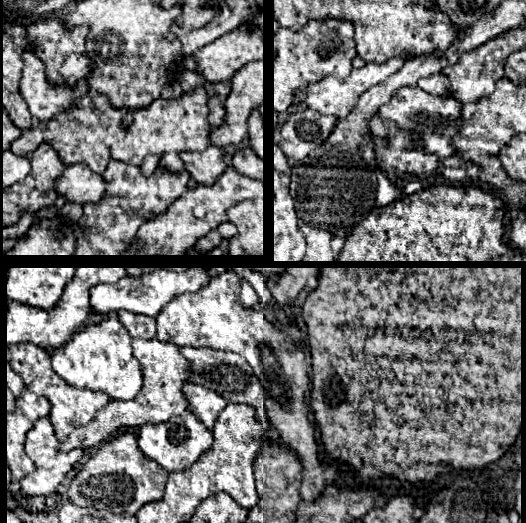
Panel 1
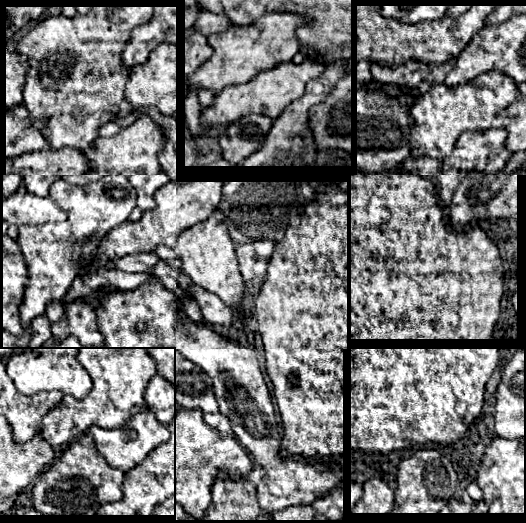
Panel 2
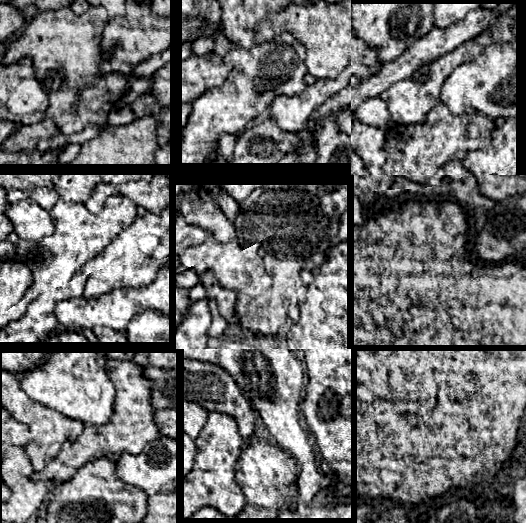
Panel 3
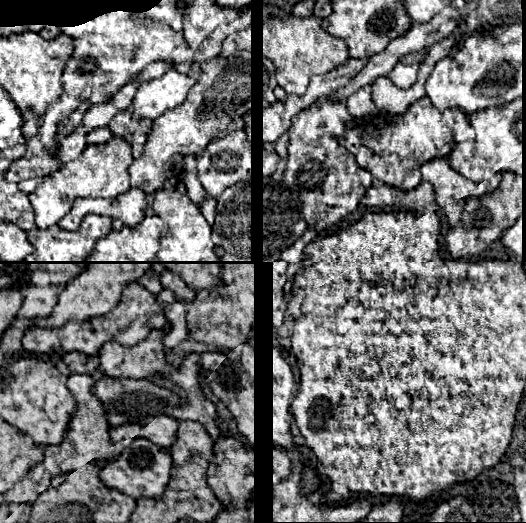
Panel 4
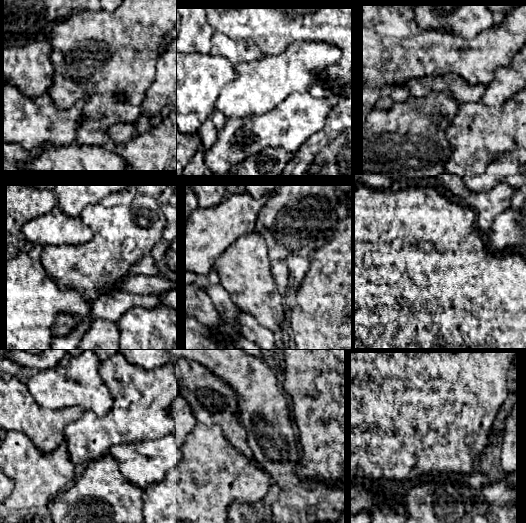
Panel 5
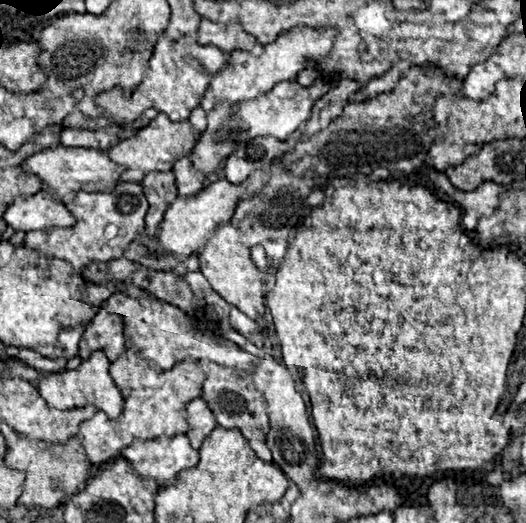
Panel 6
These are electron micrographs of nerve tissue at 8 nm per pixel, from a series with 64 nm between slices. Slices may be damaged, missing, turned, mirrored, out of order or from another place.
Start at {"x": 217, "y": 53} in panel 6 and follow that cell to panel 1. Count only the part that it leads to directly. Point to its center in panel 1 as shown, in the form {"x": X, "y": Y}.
{"x": 221, "y": 61}

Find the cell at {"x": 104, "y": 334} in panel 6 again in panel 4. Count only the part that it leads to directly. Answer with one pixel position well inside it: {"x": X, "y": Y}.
{"x": 81, "y": 364}

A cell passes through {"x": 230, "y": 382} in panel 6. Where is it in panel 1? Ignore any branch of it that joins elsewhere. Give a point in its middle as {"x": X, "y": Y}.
{"x": 224, "y": 372}

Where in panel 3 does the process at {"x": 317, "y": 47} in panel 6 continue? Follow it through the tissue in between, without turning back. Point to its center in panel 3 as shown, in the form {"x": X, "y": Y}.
{"x": 259, "y": 75}

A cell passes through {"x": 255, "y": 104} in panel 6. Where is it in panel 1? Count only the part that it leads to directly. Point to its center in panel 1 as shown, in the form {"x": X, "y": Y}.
{"x": 335, "y": 97}

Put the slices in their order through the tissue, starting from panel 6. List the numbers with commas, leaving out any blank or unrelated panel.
6, 5, 2, 1, 3, 4

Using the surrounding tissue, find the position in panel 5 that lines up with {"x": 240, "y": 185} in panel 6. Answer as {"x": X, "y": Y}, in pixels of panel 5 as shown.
{"x": 261, "y": 199}

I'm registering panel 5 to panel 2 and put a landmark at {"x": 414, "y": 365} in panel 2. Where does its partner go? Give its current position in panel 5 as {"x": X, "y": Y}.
{"x": 424, "y": 398}

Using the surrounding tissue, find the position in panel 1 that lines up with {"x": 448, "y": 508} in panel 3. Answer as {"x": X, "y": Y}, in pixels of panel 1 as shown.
{"x": 450, "y": 496}

